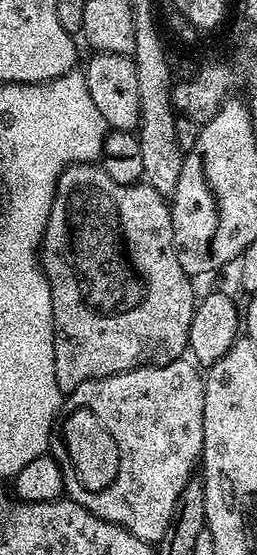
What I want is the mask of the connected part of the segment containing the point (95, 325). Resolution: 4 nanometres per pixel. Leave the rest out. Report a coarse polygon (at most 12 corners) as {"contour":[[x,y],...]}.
{"contour":[[67,166],[38,253],[61,392],[185,357],[169,203]]}

